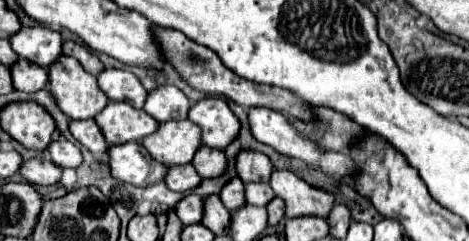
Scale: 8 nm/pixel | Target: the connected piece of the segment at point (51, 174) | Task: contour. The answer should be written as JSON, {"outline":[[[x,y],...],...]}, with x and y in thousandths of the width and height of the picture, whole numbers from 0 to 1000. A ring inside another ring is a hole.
{"outline":[[[85,647],[64,656],[55,672],[47,672],[43,689],[43,730],[64,755],[64,763],[98,763],[98,772],[115,772],[128,755],[128,697],[115,672],[102,672]]]}

